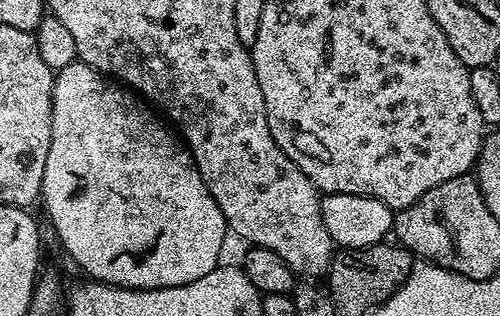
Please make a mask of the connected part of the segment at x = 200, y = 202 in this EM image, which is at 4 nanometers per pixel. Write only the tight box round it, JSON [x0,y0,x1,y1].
[41,59,229,289]

